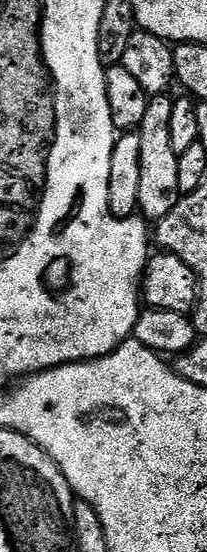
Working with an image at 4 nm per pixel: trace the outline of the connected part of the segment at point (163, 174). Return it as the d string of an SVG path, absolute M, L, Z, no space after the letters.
M157 94L146 108L146 116L139 128L142 140L142 177L138 187L139 213L149 223L161 222L180 202L178 188L178 160L180 155L170 145L170 115L174 112L174 101L168 94Z

